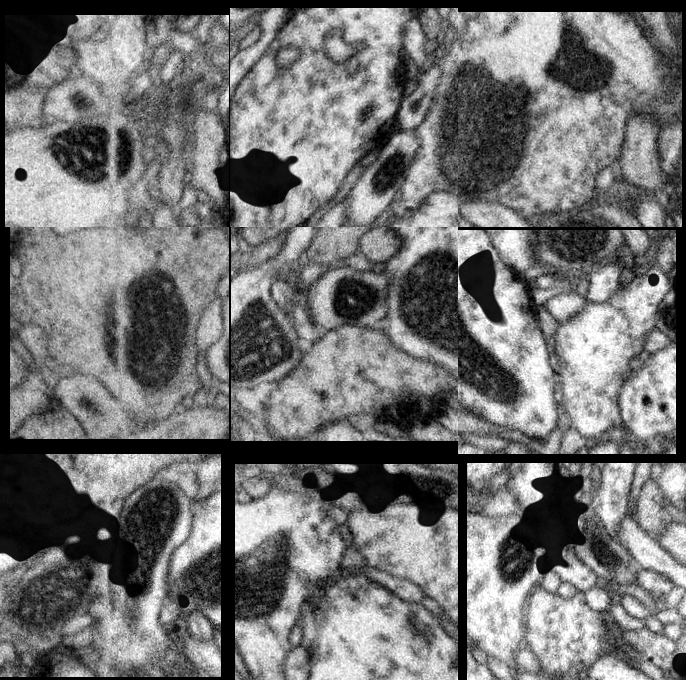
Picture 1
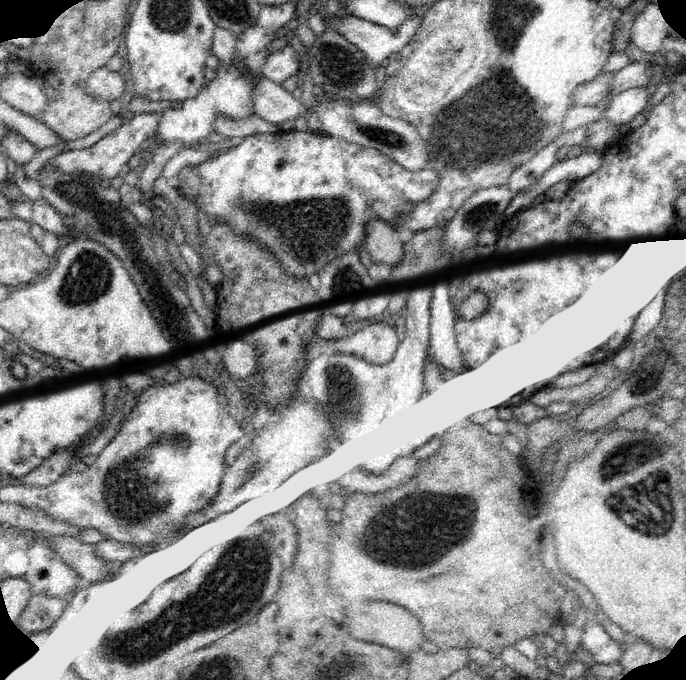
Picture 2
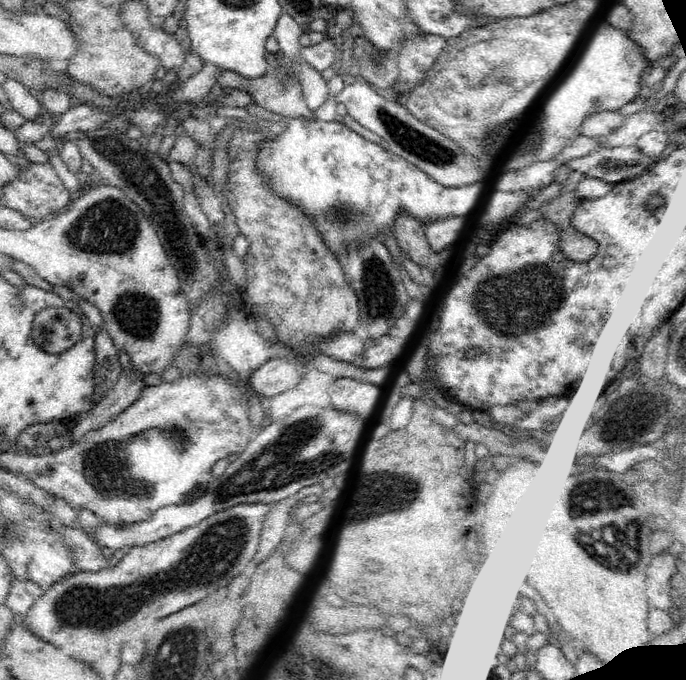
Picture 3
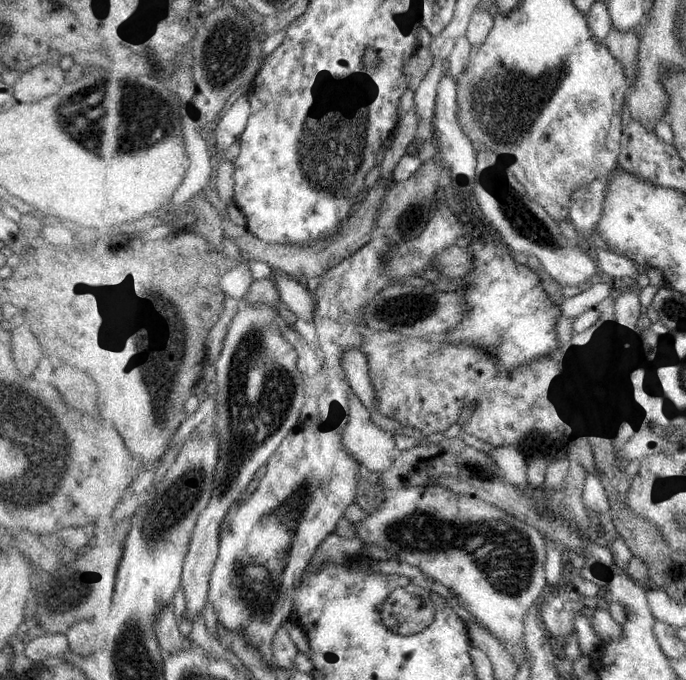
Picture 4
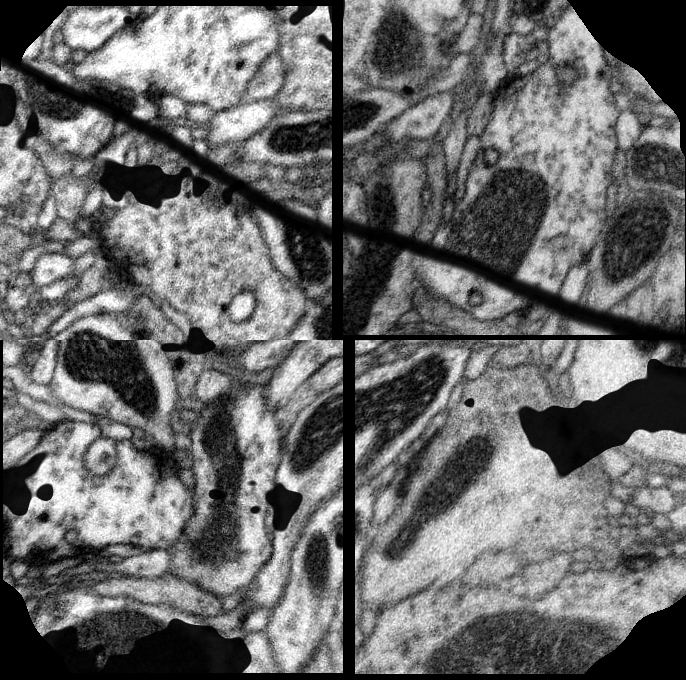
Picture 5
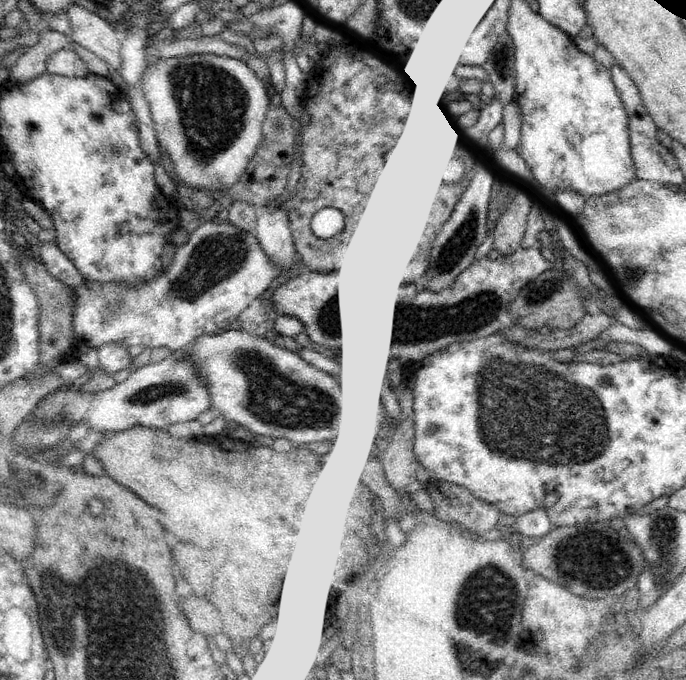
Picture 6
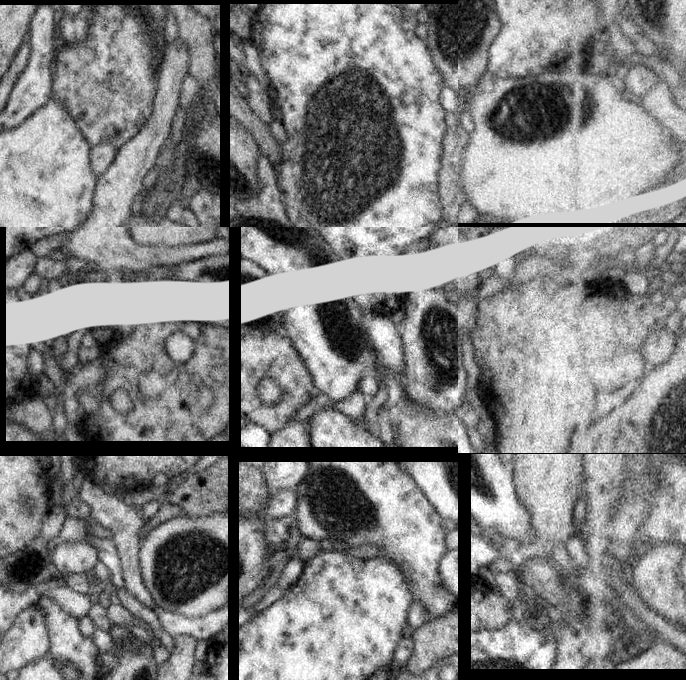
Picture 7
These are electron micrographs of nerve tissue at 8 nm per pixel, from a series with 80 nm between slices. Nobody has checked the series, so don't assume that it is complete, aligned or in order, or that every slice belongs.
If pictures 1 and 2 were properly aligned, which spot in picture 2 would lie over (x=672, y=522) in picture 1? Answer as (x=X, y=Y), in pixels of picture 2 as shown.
(x=60, y=106)

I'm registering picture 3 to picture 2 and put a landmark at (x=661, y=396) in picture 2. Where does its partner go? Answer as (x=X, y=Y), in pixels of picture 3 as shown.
(x=631, y=455)

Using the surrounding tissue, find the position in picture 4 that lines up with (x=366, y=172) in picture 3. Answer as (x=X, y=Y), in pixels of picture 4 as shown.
(x=501, y=286)

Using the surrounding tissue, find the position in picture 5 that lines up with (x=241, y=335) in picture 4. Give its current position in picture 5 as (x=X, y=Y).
(x=426, y=397)

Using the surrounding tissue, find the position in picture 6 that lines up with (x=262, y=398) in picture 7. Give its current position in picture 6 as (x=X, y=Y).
(x=324, y=212)

